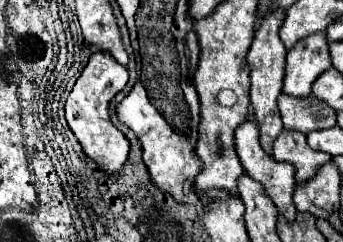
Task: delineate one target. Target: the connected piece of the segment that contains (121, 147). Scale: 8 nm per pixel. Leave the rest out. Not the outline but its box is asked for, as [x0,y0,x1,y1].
[64,52,130,176]

